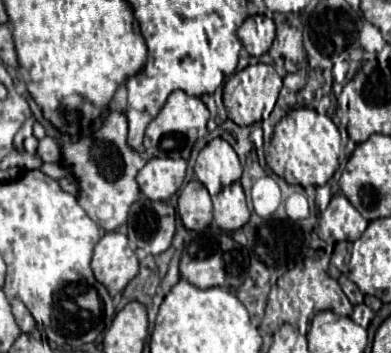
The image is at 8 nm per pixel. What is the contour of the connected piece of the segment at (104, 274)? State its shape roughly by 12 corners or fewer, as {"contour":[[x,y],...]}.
{"contour":[[104,234],[92,272],[112,296],[138,274],[126,234]]}

